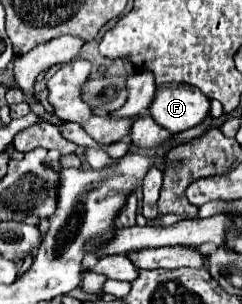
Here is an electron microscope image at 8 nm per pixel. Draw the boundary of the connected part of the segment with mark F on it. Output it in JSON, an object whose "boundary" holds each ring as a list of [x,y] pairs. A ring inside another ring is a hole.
{"boundary":[[[192,86],[158,88],[150,106],[150,116],[172,134],[198,126],[208,114],[210,100]]]}

